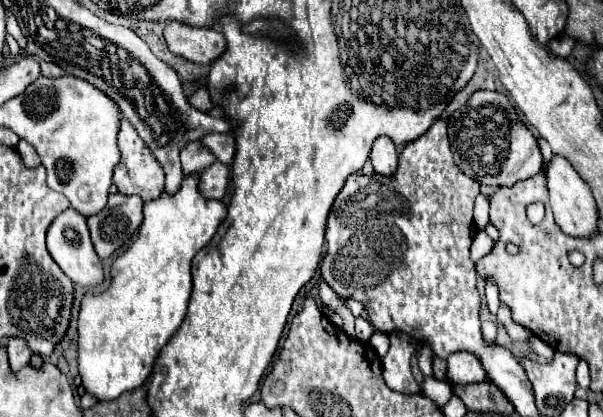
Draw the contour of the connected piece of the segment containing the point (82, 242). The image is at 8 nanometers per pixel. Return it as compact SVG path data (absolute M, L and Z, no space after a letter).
M66 209L60 217L56 217L56 221L50 225L48 235L46 235L46 243L48 243L48 251L52 255L52 259L58 263L58 267L80 287L94 287L100 285L104 281L104 269L102 269L102 261L94 251L94 245L90 241L90 233L88 233L88 225L86 219L80 217L80 213L76 213L76 209Z

